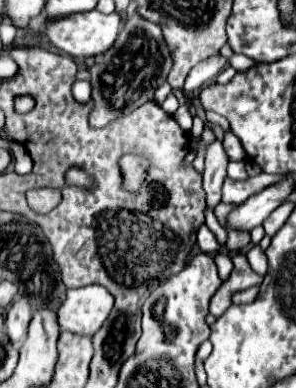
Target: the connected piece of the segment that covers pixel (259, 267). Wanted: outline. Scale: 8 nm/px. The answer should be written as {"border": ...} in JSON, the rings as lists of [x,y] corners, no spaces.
{"border":[[[253,245],[249,251],[247,251],[247,259],[249,259],[249,265],[255,273],[259,275],[265,275],[267,273],[267,257],[263,253],[263,249],[259,245]]]}

